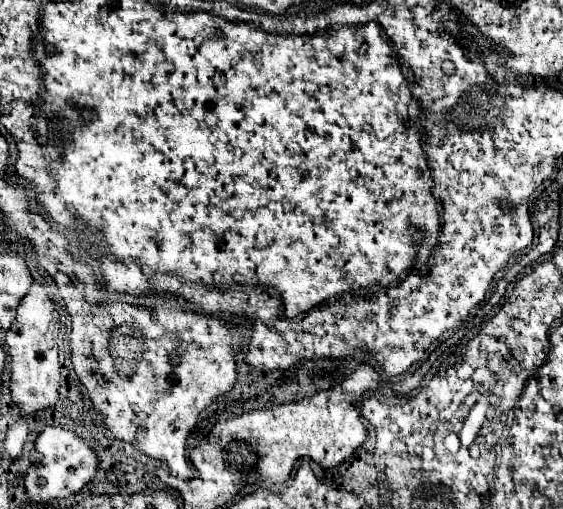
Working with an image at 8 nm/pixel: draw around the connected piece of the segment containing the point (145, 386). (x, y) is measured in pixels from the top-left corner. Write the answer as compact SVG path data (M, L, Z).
M93 269L81 279L63 281L61 271L55 281L65 287L63 301L73 321L69 335L71 361L81 383L85 385L93 409L103 417L105 427L115 439L133 443L143 455L167 463L167 469L175 477L195 475L193 465L185 457L185 441L193 429L199 413L219 395L227 393L235 379L235 353L247 333L245 327L233 327L229 323L181 311L175 303L165 307L133 307L127 303L99 303L99 285L95 285Z

